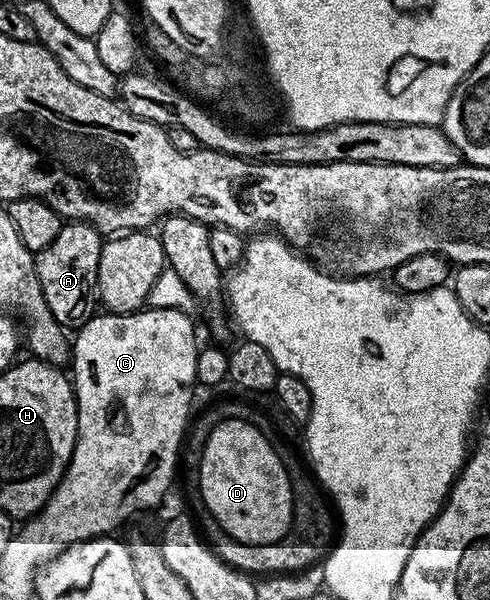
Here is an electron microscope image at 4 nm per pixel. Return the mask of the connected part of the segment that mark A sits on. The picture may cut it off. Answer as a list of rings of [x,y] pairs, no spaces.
[[[68,222],[63,225],[49,248],[35,253],[36,273],[48,308],[54,318],[65,326],[79,326],[87,322],[98,304],[96,279],[98,258],[102,254],[102,233],[93,224]]]

